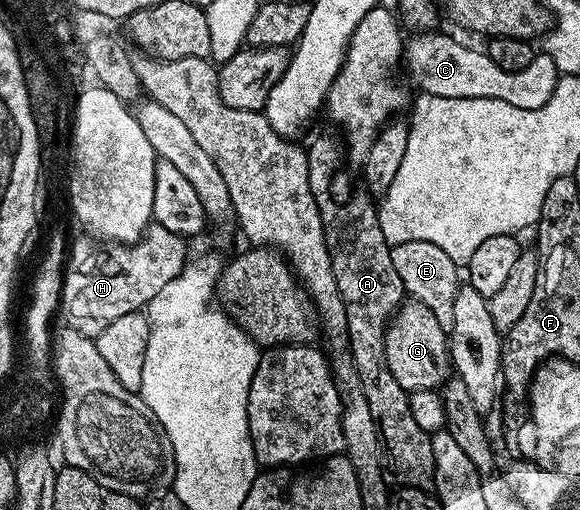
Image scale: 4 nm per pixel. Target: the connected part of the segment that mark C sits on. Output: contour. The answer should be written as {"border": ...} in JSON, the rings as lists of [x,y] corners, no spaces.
{"border":[[[413,34],[404,49],[403,62],[406,67],[408,63],[408,75],[423,94],[447,99],[493,99],[506,101],[506,105],[517,109],[537,111],[550,100],[560,81],[560,71],[546,54],[536,54],[526,69],[504,71],[483,50],[475,51],[448,35],[436,34]]]}

